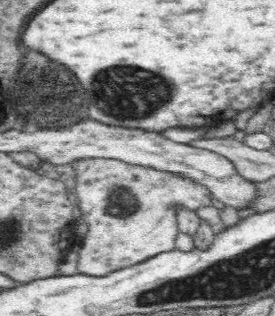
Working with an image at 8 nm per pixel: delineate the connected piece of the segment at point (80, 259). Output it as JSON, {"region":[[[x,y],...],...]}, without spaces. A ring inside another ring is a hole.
{"region":[[[110,158],[77,160],[72,166],[76,177],[70,184],[78,197],[76,204],[80,205],[81,217],[88,223],[82,228],[88,229],[83,231],[84,242],[75,253],[80,274],[104,277],[158,254],[174,251],[179,232],[176,213],[180,209],[195,212],[201,207],[212,206],[214,197],[208,188],[180,174]]]}

